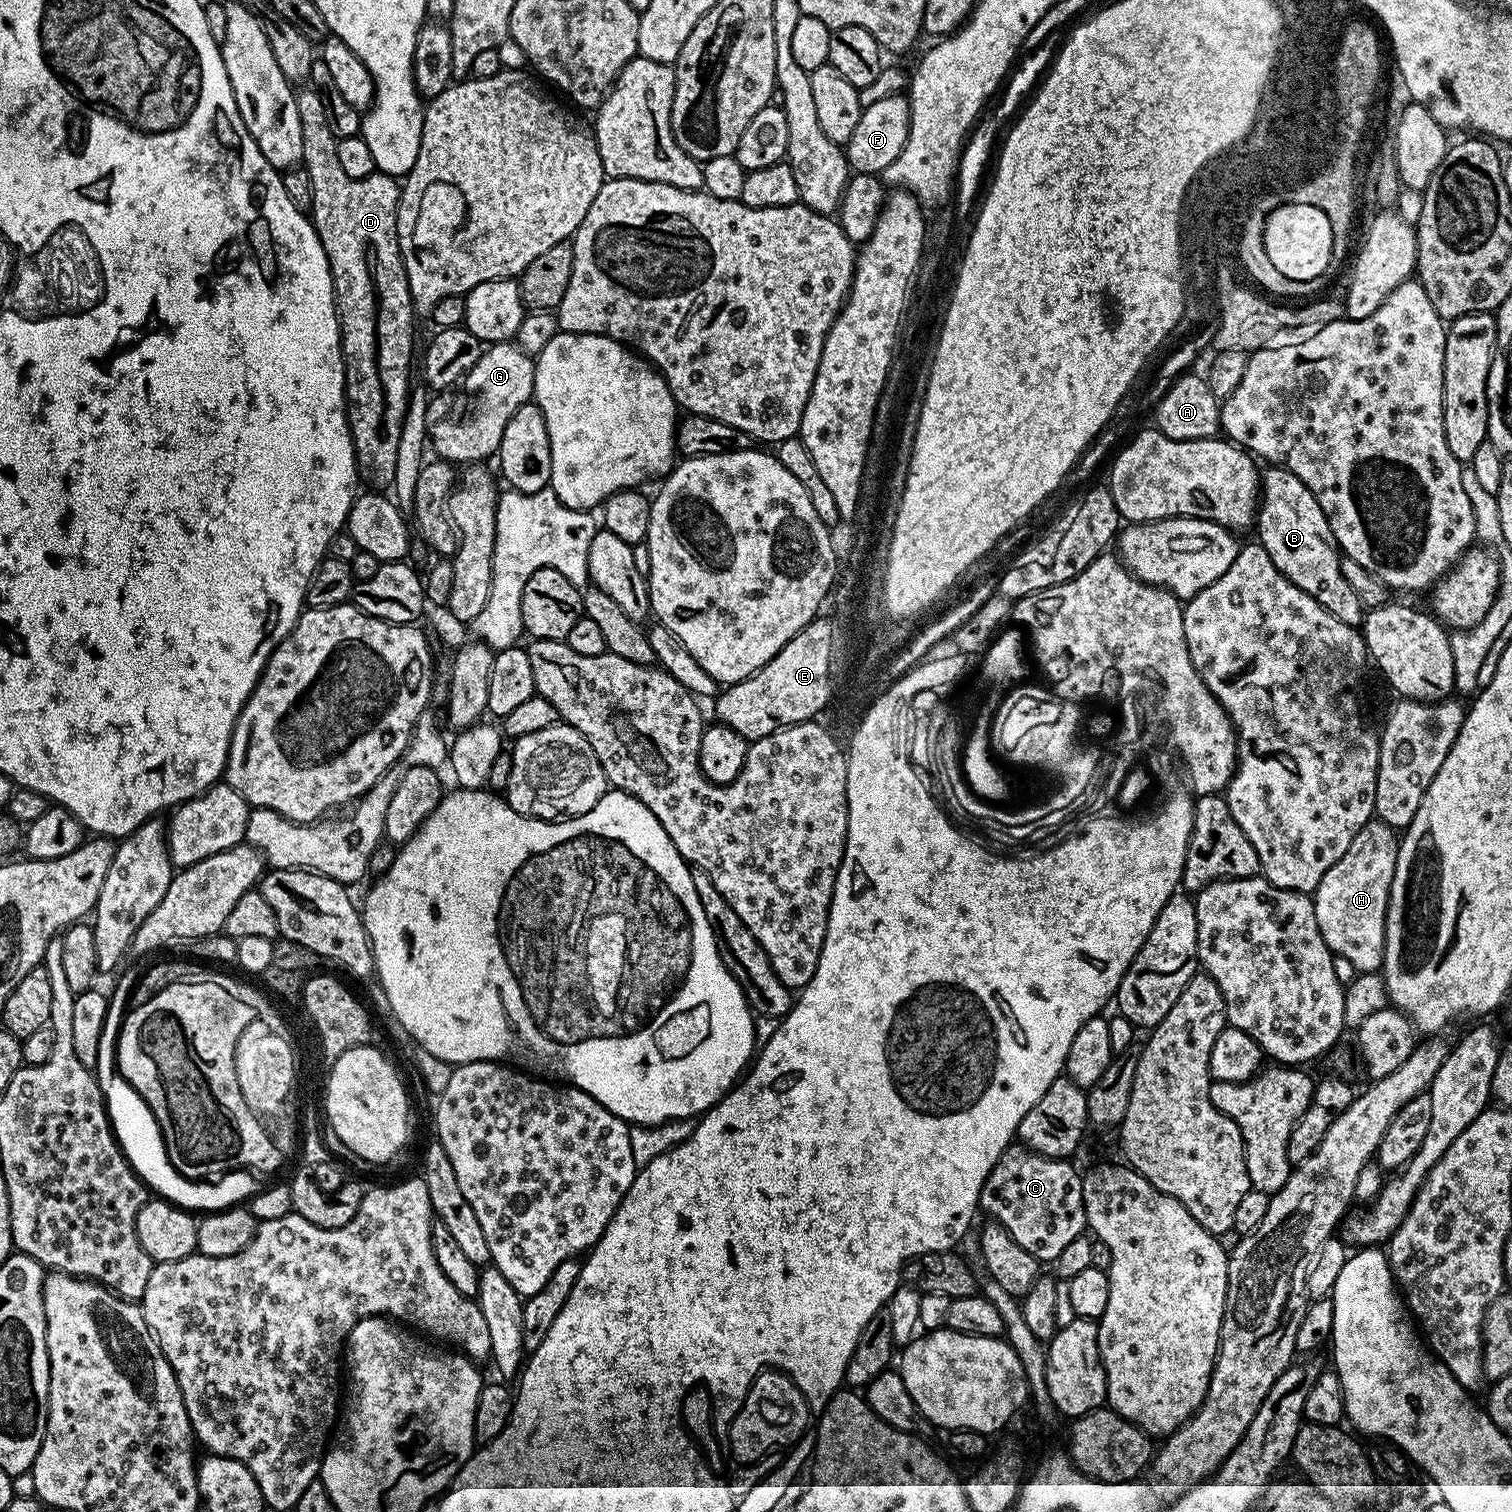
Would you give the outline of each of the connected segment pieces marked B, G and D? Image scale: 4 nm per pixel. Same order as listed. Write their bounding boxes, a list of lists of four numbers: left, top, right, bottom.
[[1254,466,1366,628],[426,342,535,464],[296,86,414,490]]

